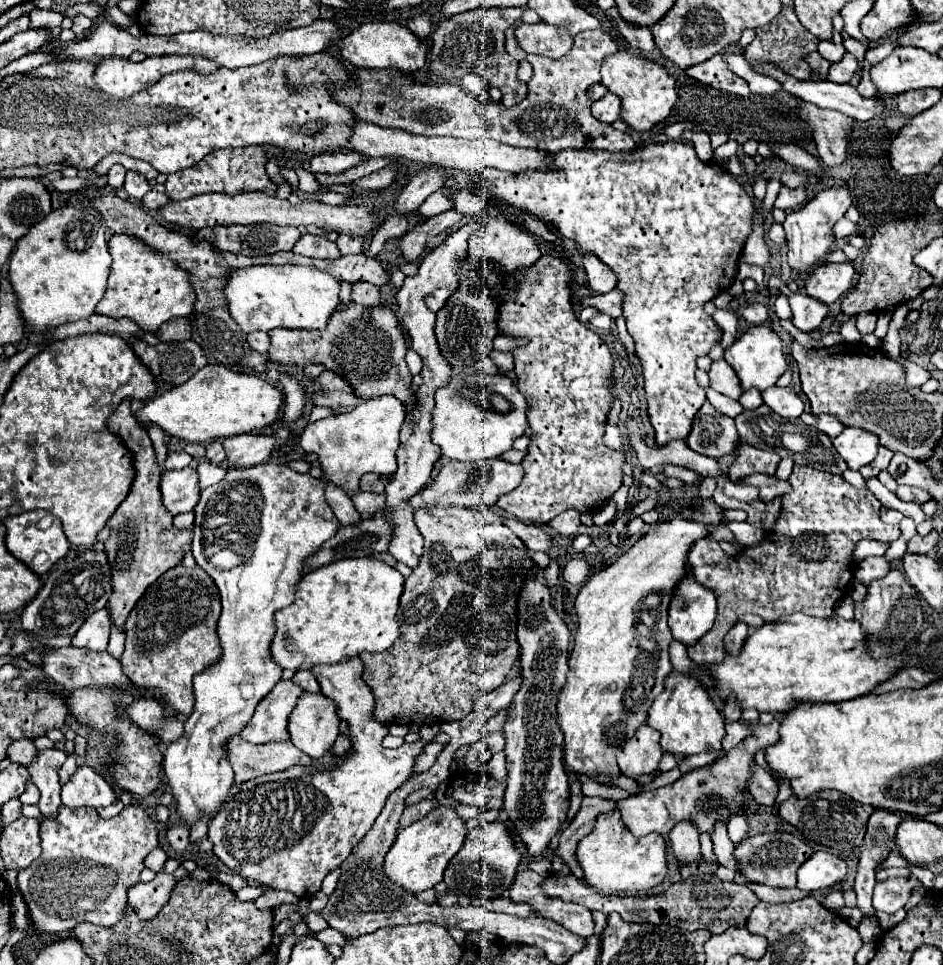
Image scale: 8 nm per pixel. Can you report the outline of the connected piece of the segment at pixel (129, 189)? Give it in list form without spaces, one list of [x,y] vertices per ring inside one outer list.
[[[128,171],[126,173],[126,183],[124,183],[124,191],[134,197],[134,199],[142,199],[148,191],[150,191],[150,183],[146,181],[144,175],[140,173],[134,173],[134,171]]]

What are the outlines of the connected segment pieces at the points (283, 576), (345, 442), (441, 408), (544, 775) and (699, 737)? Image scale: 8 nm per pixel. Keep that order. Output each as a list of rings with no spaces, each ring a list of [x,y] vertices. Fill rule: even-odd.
[[[254,465],[254,467],[228,467],[226,471],[226,477],[216,483],[216,485],[210,485],[206,489],[202,489],[200,493],[200,501],[198,505],[194,507],[194,513],[196,513],[196,519],[194,519],[194,539],[192,539],[192,555],[196,559],[196,563],[214,579],[216,587],[220,589],[220,597],[222,597],[222,615],[218,619],[218,639],[220,639],[220,647],[222,647],[222,655],[216,663],[212,663],[208,669],[204,669],[202,673],[194,675],[194,695],[196,695],[196,705],[194,705],[194,711],[188,715],[186,723],[184,723],[184,735],[170,743],[164,751],[164,775],[168,777],[168,785],[172,789],[172,795],[176,797],[176,809],[180,813],[180,819],[182,823],[196,823],[200,819],[202,813],[210,813],[210,815],[216,815],[220,809],[222,809],[222,803],[226,803],[226,793],[234,781],[234,771],[232,771],[232,765],[228,761],[228,751],[226,751],[226,743],[234,737],[234,735],[240,735],[242,729],[248,725],[248,721],[252,719],[254,715],[254,709],[256,705],[272,691],[272,687],[280,681],[280,675],[282,675],[282,667],[276,665],[272,661],[272,655],[270,655],[270,643],[274,639],[274,633],[276,633],[276,625],[274,625],[274,611],[290,605],[294,601],[294,593],[296,593],[296,587],[298,587],[298,581],[302,579],[302,569],[304,569],[304,563],[308,557],[312,557],[324,541],[328,541],[330,537],[336,535],[336,531],[342,527],[340,521],[336,519],[336,515],[332,513],[330,505],[326,503],[326,497],[324,497],[324,489],[326,489],[326,481],[324,479],[314,479],[312,475],[308,473],[296,473],[292,471],[288,465]],[[222,551],[228,551],[228,555],[236,555],[240,559],[240,563],[236,563],[234,567],[230,565],[224,565],[222,563]]]
[[[392,395],[362,401],[354,411],[336,417],[326,417],[310,423],[302,437],[300,447],[306,453],[316,453],[322,475],[332,485],[340,487],[348,497],[360,493],[360,477],[364,473],[394,475],[396,473],[396,449],[398,433],[406,417],[406,407]]]
[[[452,371],[450,383],[436,389],[436,407],[432,411],[432,441],[442,449],[442,455],[456,461],[480,461],[492,459],[512,449],[514,439],[526,433],[526,411],[528,405],[524,395],[516,389],[516,385],[502,373],[482,375],[482,373],[462,373]]]
[[[528,577],[518,593],[516,637],[520,645],[522,685],[506,709],[508,785],[504,811],[530,857],[542,857],[552,837],[560,833],[570,805],[570,777],[564,765],[564,735],[558,727],[558,693],[566,683],[570,631],[552,609],[552,595],[544,583]]]
[[[672,671],[664,681],[664,691],[648,709],[646,725],[660,731],[662,751],[674,755],[694,755],[704,751],[720,751],[724,737],[724,719],[716,711],[706,687],[692,675]]]

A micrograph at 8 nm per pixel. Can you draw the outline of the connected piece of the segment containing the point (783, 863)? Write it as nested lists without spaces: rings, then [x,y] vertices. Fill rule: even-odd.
[[[762,833],[750,839],[744,839],[734,849],[734,859],[738,861],[738,871],[748,883],[762,883],[770,887],[796,887],[798,867],[812,855],[812,847],[788,833]]]

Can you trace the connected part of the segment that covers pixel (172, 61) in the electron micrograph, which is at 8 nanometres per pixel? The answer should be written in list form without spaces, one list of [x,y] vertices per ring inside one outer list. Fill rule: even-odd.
[[[164,55],[164,57],[146,57],[144,61],[140,63],[132,63],[128,59],[120,59],[120,57],[108,57],[108,59],[102,59],[98,69],[96,69],[96,75],[94,75],[94,81],[112,97],[116,99],[124,99],[124,97],[130,97],[138,91],[144,91],[148,87],[152,87],[154,83],[160,81],[162,75],[166,73],[176,73],[176,71],[182,71],[182,69],[192,69],[192,71],[198,71],[202,75],[212,75],[216,73],[216,69],[220,69],[220,65],[216,61],[210,61],[206,57],[192,57],[192,55]]]

